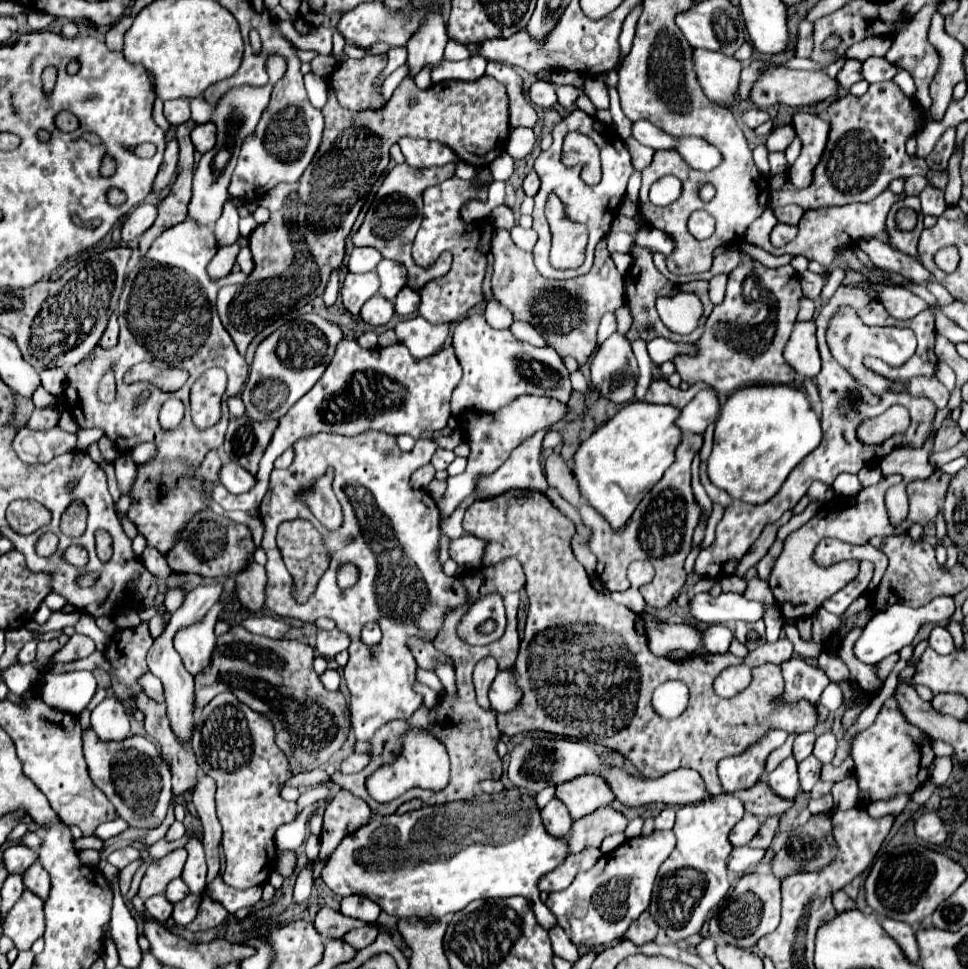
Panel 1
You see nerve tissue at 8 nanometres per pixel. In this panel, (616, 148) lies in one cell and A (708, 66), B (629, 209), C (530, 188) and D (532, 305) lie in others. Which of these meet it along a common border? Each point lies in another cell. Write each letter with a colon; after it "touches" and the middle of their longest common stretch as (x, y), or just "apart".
A: apart
B: touches (619, 204)
C: touches (539, 182)
D: touches (567, 279)

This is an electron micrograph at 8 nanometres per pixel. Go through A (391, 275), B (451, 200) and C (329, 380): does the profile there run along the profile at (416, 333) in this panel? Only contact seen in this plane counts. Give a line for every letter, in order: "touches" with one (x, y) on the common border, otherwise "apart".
A: apart
B: touches (431, 322)
C: touches (411, 353)

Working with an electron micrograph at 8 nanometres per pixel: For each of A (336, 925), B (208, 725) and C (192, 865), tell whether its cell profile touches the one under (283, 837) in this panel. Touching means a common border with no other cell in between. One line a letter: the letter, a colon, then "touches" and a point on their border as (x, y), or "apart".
A: apart
B: touches (278, 828)
C: apart

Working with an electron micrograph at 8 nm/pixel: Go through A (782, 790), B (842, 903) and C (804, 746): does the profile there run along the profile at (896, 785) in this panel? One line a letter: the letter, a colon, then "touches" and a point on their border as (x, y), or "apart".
A: apart
B: apart
C: apart

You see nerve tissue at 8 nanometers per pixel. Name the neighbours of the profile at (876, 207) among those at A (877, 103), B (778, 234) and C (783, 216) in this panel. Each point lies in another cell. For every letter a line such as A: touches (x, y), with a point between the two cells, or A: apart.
A: touches (847, 204)
B: touches (797, 233)
C: touches (801, 218)

